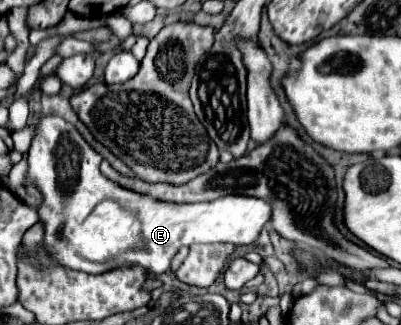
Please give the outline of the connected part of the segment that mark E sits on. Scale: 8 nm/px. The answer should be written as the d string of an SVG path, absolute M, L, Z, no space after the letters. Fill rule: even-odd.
M48 115L38 123L32 147L26 157L28 171L24 183L36 185L42 193L38 223L44 227L44 239L42 247L36 251L26 251L20 245L18 259L26 259L32 267L62 265L86 273L104 273L114 267L140 265L148 275L160 275L170 269L170 261L182 245L250 245L258 239L262 227L270 221L270 205L256 197L224 195L208 203L178 205L134 193L106 179L98 171L98 157L100 155L84 141L78 129L62 117ZM106 199L114 199L122 209L96 209L96 205ZM80 259L86 261L86 267L78 267ZM108 261L118 263L100 267Z

